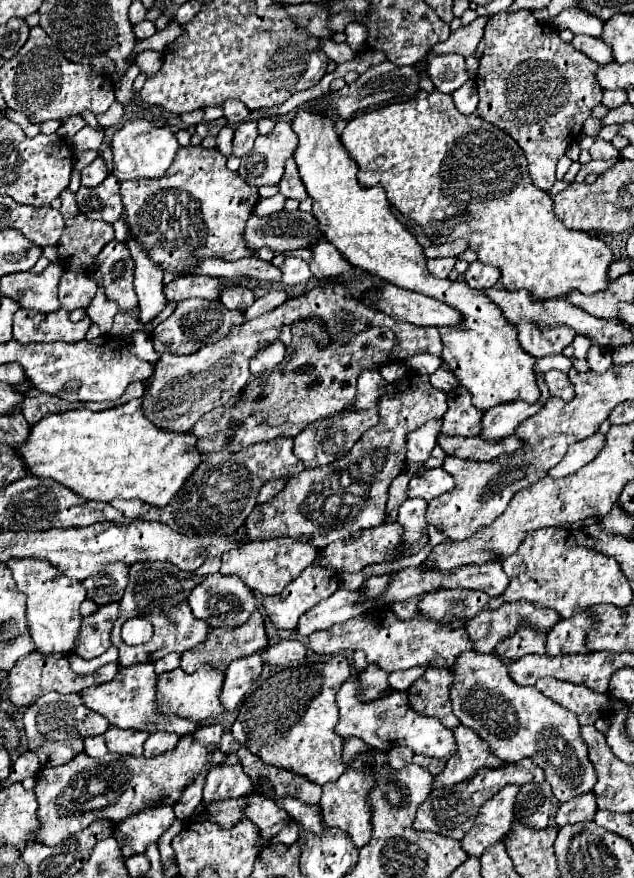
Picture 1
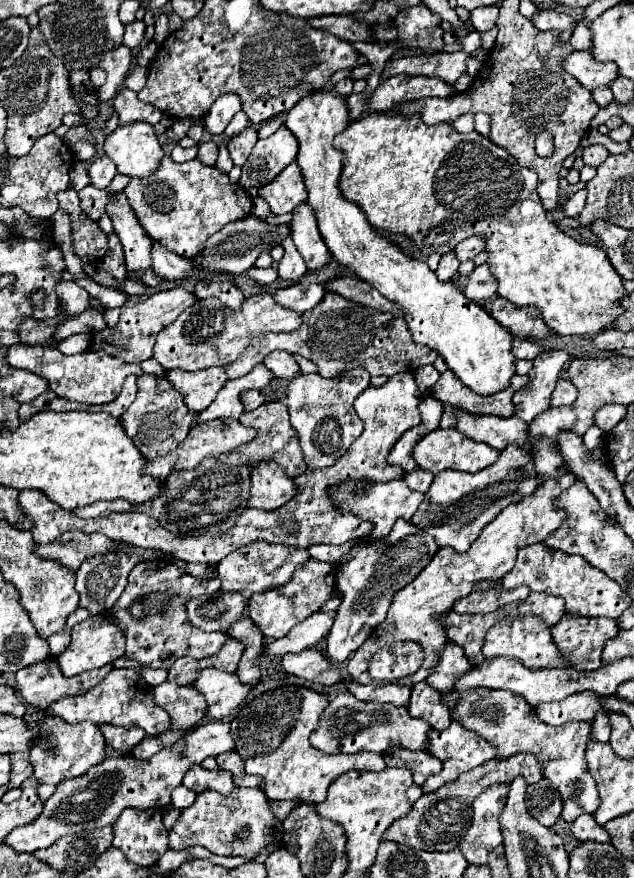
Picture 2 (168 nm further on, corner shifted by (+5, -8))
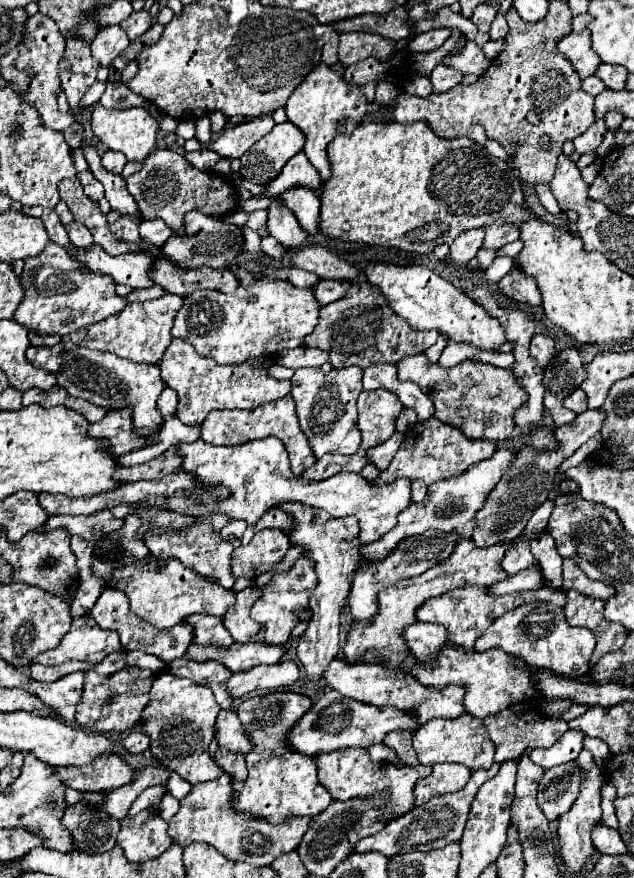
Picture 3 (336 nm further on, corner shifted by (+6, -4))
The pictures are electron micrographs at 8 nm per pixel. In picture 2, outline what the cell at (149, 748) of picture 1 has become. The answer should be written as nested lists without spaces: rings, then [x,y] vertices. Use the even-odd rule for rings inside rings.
[[[145,736],[145,738],[131,750],[131,756],[141,758],[141,760],[147,760],[149,756],[157,754],[157,750],[161,750],[161,740],[159,740],[157,736]]]

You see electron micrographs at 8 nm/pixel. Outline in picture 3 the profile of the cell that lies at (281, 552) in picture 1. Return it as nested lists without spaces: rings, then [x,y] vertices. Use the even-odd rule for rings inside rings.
[[[260,530],[252,542],[238,546],[232,552],[234,578],[258,578],[264,572],[272,572],[286,556],[290,538],[282,530]]]

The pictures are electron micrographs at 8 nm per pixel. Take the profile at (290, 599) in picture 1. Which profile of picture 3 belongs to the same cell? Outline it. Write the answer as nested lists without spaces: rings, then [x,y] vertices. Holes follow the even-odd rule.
[[[300,556],[288,572],[276,572],[274,578],[262,586],[262,596],[252,606],[252,618],[264,626],[264,642],[284,644],[290,638],[290,632],[300,622],[300,612],[308,608],[308,600],[316,588],[316,572],[312,560]]]

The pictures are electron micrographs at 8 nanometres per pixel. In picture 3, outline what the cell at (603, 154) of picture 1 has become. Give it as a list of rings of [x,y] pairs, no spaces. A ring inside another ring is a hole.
[[[596,120],[582,136],[578,136],[574,140],[574,148],[576,152],[582,156],[582,154],[592,154],[596,152],[596,148],[602,144],[602,138],[606,134],[606,126],[604,126],[604,120]]]

